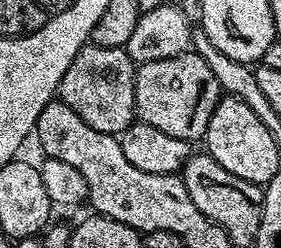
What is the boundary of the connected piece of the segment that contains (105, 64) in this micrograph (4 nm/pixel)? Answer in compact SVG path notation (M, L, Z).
M90 42L79 49L75 61L71 61L67 73L63 73L59 99L72 111L79 113L79 117L83 117L83 121L87 121L91 129L120 136L135 121L136 76L133 58L123 47L104 47Z

